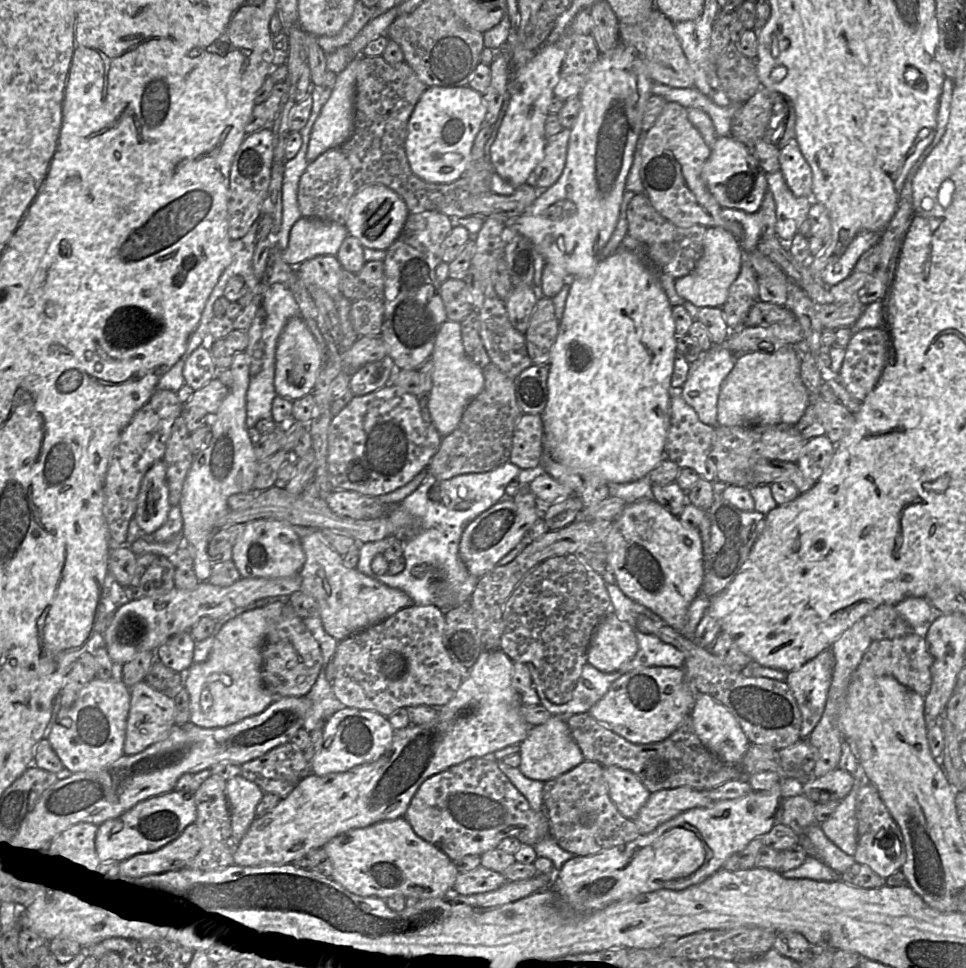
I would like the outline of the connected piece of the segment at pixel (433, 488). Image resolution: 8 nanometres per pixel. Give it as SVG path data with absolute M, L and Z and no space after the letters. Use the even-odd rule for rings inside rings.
M508 461L492 471L461 474L445 480L438 480L434 476L428 474L421 485L402 501L402 505L406 511L421 521L421 531L404 543L404 551L402 554L402 557L405 559L404 570L396 575L390 575L388 573L375 575L371 569L371 563L376 555L379 553L383 554L383 552L396 540L393 536L388 536L373 542L358 542L359 560L356 569L382 584L404 591L412 599L413 604L417 606L437 606L439 604L448 604L452 606L468 601L478 584L479 578L468 572L459 556L459 543L463 531L477 516L491 508L500 500L506 498L505 488L512 480L517 479L520 486L523 484L530 484L530 482L543 473L546 472L540 465L532 469L523 470ZM440 590L450 593L450 597L448 599L440 599Z

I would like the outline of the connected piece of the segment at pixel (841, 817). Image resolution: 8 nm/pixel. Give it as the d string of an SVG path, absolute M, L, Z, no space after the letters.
M855 777L849 794L842 799L832 815L820 828L824 835L840 850L853 856L857 846L856 797L864 778Z

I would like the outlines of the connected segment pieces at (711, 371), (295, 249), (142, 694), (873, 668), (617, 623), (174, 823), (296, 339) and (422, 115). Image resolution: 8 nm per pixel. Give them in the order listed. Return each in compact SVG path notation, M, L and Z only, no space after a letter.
M713 345L690 364L688 377L678 391L699 420L708 426L718 425L717 403L721 385L734 367L736 356L724 347Z
M301 217L291 229L288 247L281 257L288 265L298 267L316 256L334 256L347 235L345 225Z
M145 681L130 687L130 710L126 725L124 754L134 755L162 740L175 724L175 703L172 698L155 690Z
M914 631L903 637L873 640L853 672L853 678L893 676L900 684L925 698L931 687L932 664L933 658L923 632Z
M611 610L592 634L587 663L604 673L611 673L630 661L638 650L632 627L620 620Z
M172 790L141 801L119 817L98 826L95 839L98 862L120 863L137 854L156 851L177 839L186 827L196 822L196 818L193 792Z
M301 316L291 318L276 346L274 387L277 396L294 401L312 393L320 367L321 353L306 322Z
M468 85L427 87L408 121L405 151L413 173L430 183L445 184L459 179L467 168L486 111L483 96Z

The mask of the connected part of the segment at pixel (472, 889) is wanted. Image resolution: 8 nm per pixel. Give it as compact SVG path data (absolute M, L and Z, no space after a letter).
M479 865L470 871L459 872L453 890L467 896L496 890L506 882L501 873Z

